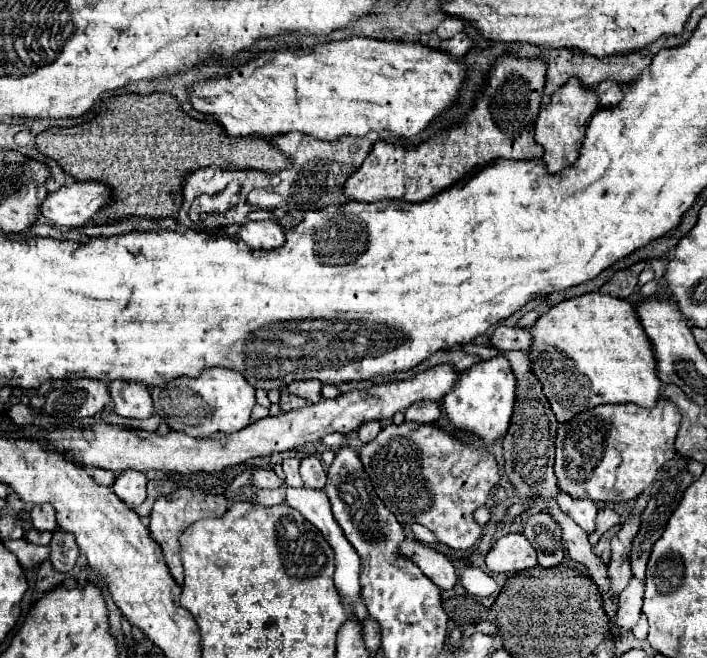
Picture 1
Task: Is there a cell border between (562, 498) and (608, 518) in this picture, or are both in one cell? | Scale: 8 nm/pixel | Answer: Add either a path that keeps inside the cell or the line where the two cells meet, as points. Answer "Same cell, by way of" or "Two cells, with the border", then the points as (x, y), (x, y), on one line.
Two cells, with the border (588, 534), (593, 533), (593, 531), (595, 531), (596, 529), (595, 519), (598, 513), (598, 509)

